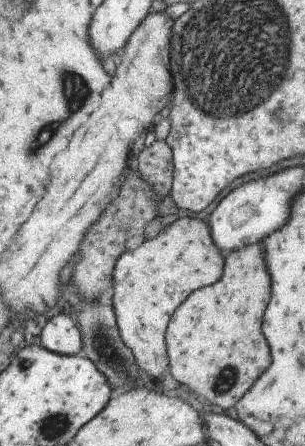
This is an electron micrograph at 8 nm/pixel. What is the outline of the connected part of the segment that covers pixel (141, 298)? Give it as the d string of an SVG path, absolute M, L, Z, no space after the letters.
M184 216L118 259L111 301L124 343L132 349L142 370L152 378L160 377L170 367L166 329L174 311L192 291L218 283L225 274L226 257L220 252L210 223Z

